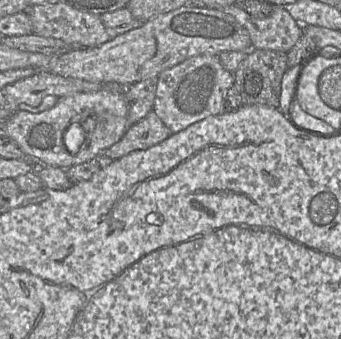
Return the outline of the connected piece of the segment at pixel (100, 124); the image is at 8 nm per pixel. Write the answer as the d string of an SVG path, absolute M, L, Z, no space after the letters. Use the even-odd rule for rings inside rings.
M107 84L96 92L61 97L54 107L39 113L18 110L4 121L6 135L18 144L24 155L35 158L41 165L65 170L98 159L129 128L124 88L119 84Z

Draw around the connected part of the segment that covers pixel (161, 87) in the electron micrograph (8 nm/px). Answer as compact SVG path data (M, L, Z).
M218 56L191 57L158 75L152 110L171 134L175 134L191 124L222 113L225 93L233 84L233 73L222 67Z

